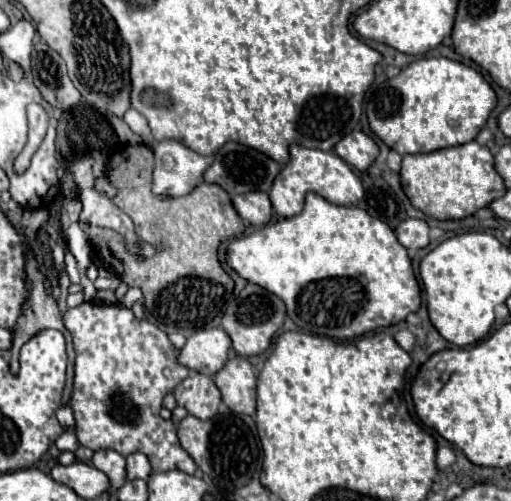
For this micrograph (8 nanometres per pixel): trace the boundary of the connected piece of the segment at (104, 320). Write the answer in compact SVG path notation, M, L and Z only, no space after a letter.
M84 301L74 309L66 309L62 317L66 329L74 337L74 349L76 349L76 377L74 377L74 395L70 407L76 417L78 443L90 447L92 451L114 449L124 457L128 457L130 453L144 453L150 459L152 469L156 473L180 469L184 473L194 475L196 463L180 447L176 437L176 425L160 417L164 395L172 393L174 385L178 385L190 373L190 369L178 363L180 351L170 343L168 335L154 323L146 319L136 319L128 307L118 303L104 305L98 301L88 301L88 303Z

